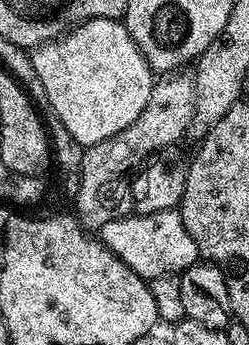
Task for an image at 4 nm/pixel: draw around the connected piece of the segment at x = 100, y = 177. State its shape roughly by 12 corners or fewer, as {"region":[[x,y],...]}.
{"region":[[194,77],[155,79],[148,106],[84,151],[76,215],[101,230],[134,212],[136,169],[194,117]]}

